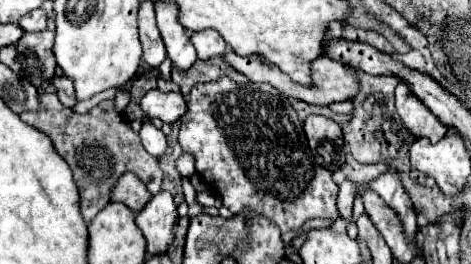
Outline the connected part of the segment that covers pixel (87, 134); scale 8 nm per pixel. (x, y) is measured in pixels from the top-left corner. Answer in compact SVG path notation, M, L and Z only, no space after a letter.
M41 92L39 102L39 110L23 112L21 120L49 134L59 156L65 158L65 162L73 170L73 178L79 184L81 192L81 212L87 224L97 216L99 210L103 210L103 206L109 204L111 190L125 172L139 174L151 194L157 194L161 190L163 172L159 168L159 158L147 154L139 136L131 130L127 118L115 110L113 100L103 100L85 114L77 114L75 110L65 108L53 92Z

